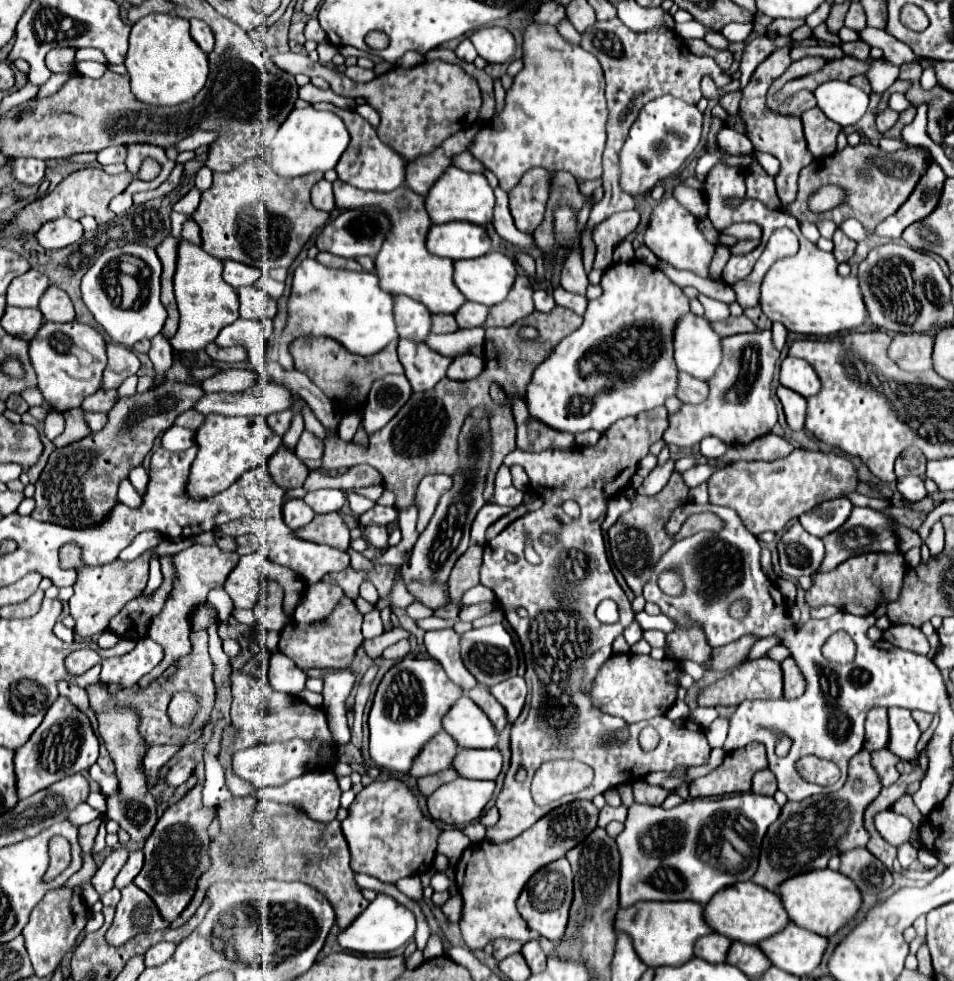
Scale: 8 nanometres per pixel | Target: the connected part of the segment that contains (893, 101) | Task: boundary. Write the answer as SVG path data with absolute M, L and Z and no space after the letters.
M897 92L890 96L890 104L888 104L888 106L890 106L890 110L894 110L894 112L900 114L900 112L904 112L906 108L910 108L912 102L906 100L905 94Z

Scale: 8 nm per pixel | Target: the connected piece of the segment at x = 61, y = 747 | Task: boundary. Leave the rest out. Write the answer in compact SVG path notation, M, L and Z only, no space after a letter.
M58 696L58 700L48 708L42 724L34 730L30 740L22 744L22 748L14 750L14 774L18 784L18 798L28 798L38 790L52 786L54 782L86 772L98 758L98 738L92 732L88 716L78 710L66 696Z

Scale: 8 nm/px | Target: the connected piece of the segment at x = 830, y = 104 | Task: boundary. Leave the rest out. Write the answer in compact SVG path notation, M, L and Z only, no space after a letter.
M826 82L814 92L818 108L836 124L856 124L868 110L868 94L848 82Z

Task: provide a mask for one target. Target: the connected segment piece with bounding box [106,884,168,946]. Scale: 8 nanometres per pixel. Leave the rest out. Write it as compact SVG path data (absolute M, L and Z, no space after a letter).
M128 884L126 888L122 888L122 900L116 906L114 922L106 932L106 942L112 946L120 946L146 928L150 928L152 932L166 926L168 924L160 918L150 896L138 886Z

